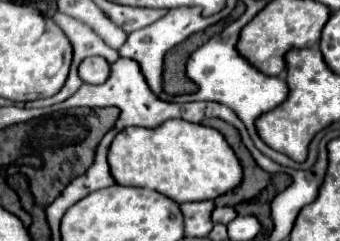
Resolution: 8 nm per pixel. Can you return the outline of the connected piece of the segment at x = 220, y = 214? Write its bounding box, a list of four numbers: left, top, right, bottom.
[212,208,236,224]

